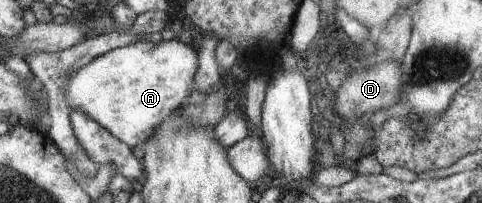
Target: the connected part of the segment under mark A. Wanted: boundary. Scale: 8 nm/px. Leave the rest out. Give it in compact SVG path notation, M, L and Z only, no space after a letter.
M177 38L158 43L130 43L104 53L71 73L65 85L66 96L72 111L84 111L133 149L190 101L194 92L191 82L198 67L197 51Z

